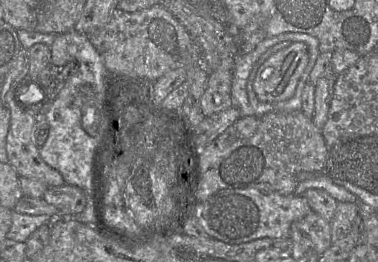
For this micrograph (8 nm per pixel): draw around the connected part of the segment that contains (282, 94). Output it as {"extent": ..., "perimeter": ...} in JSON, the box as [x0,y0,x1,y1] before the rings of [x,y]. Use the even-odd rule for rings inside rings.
{"extent":[253,43,309,103],"perimeter":[[[292,43],[272,55],[255,76],[253,90],[257,98],[267,103],[289,100],[308,60],[309,51],[304,43]]]}

